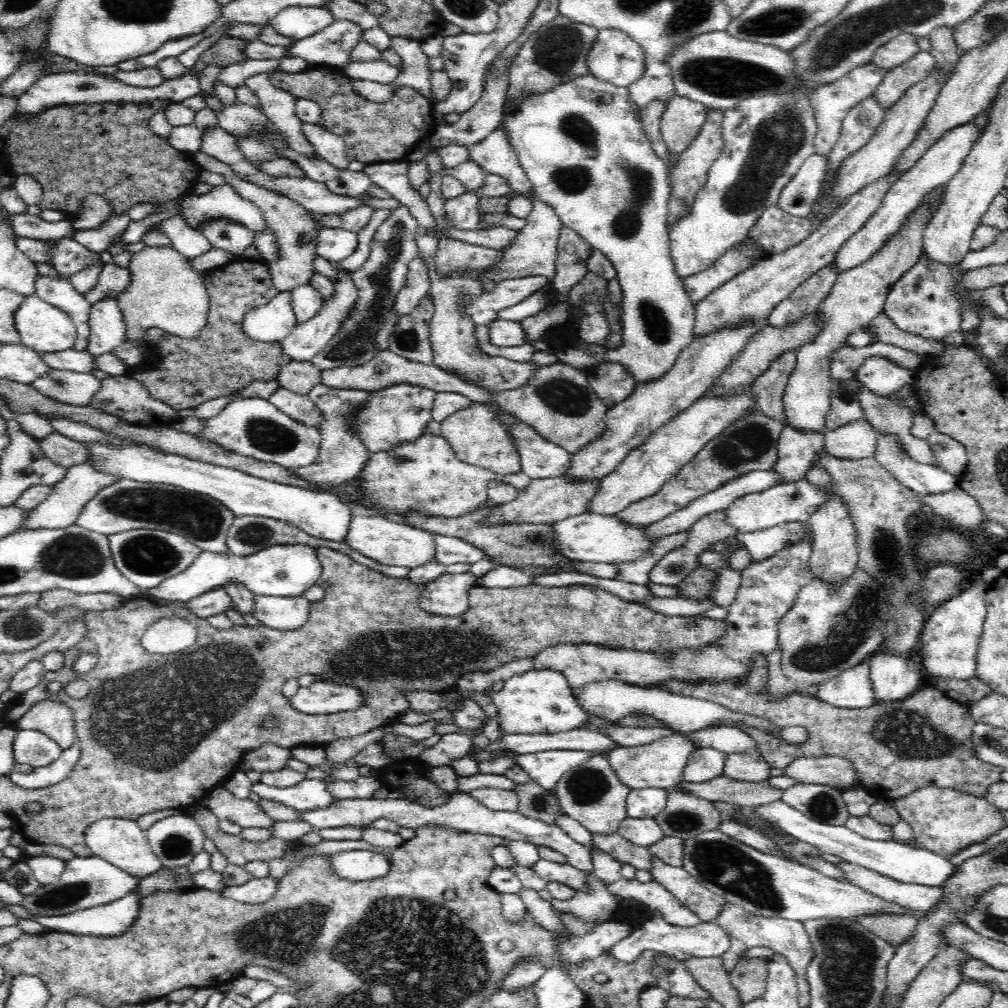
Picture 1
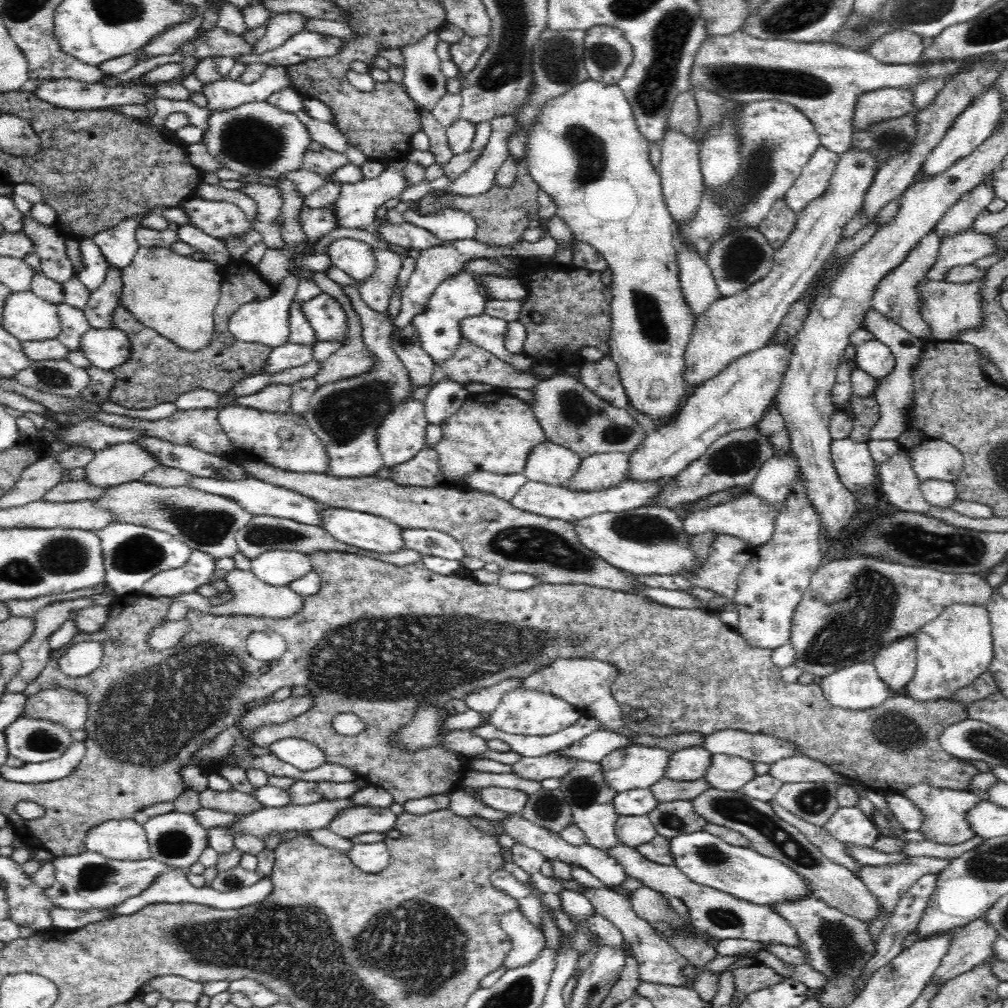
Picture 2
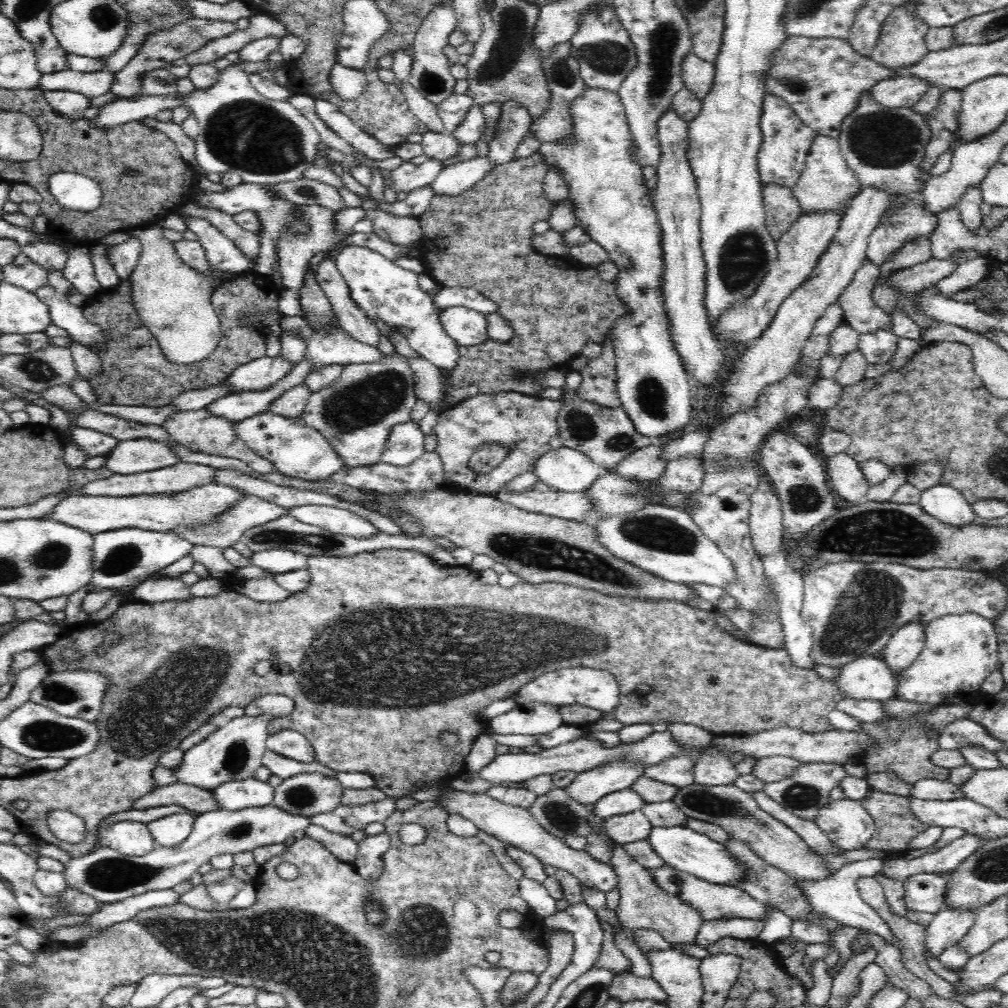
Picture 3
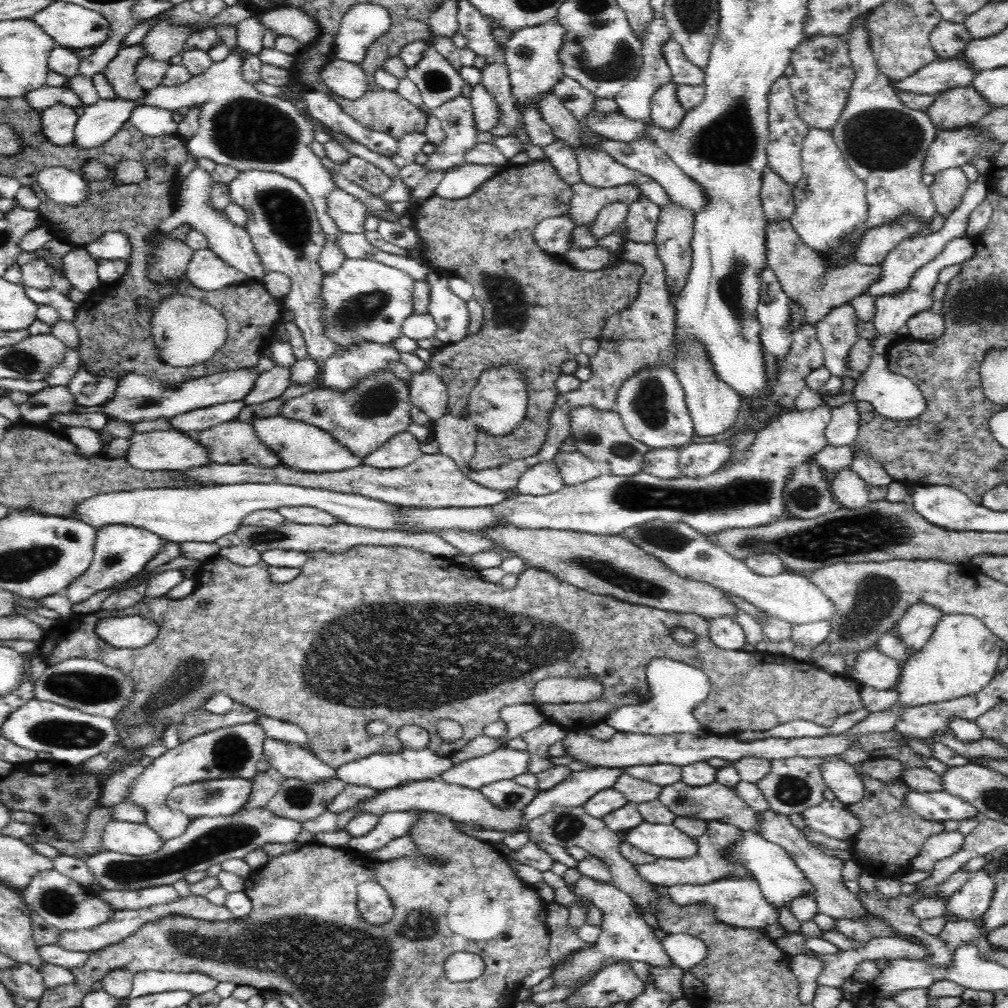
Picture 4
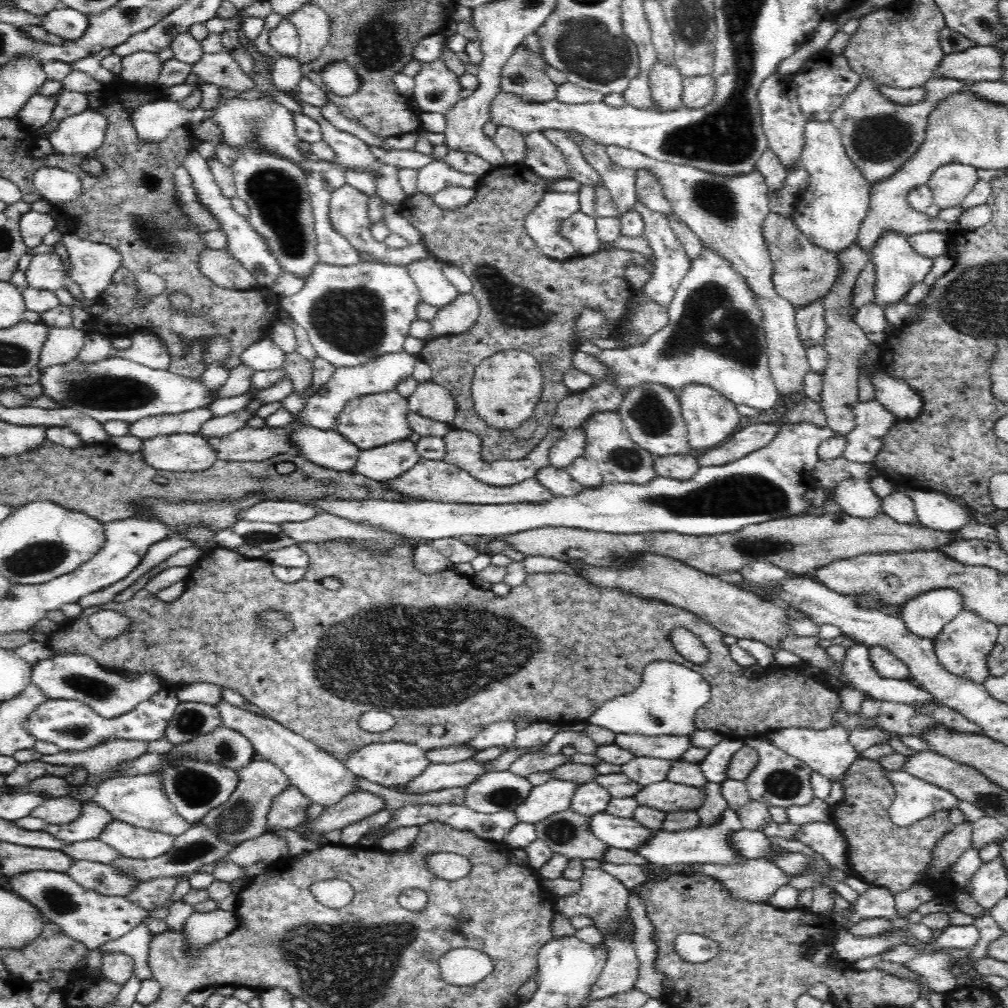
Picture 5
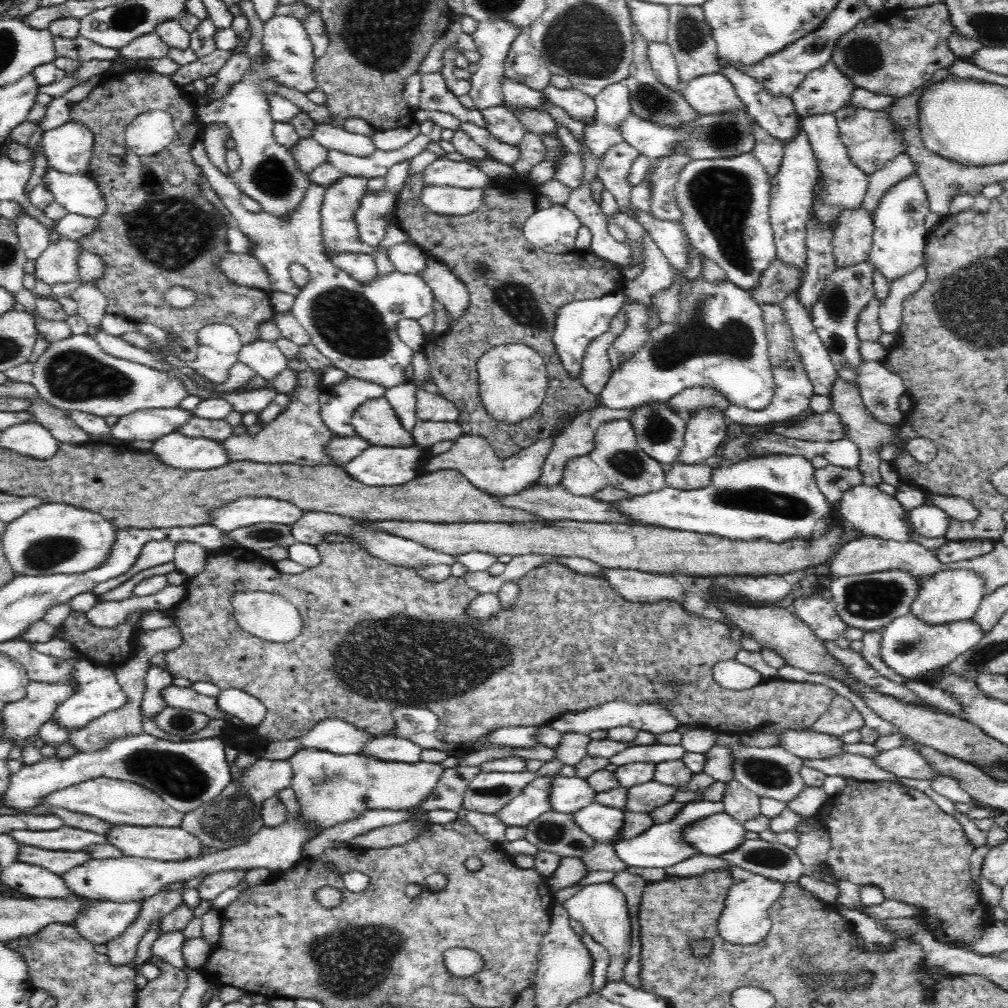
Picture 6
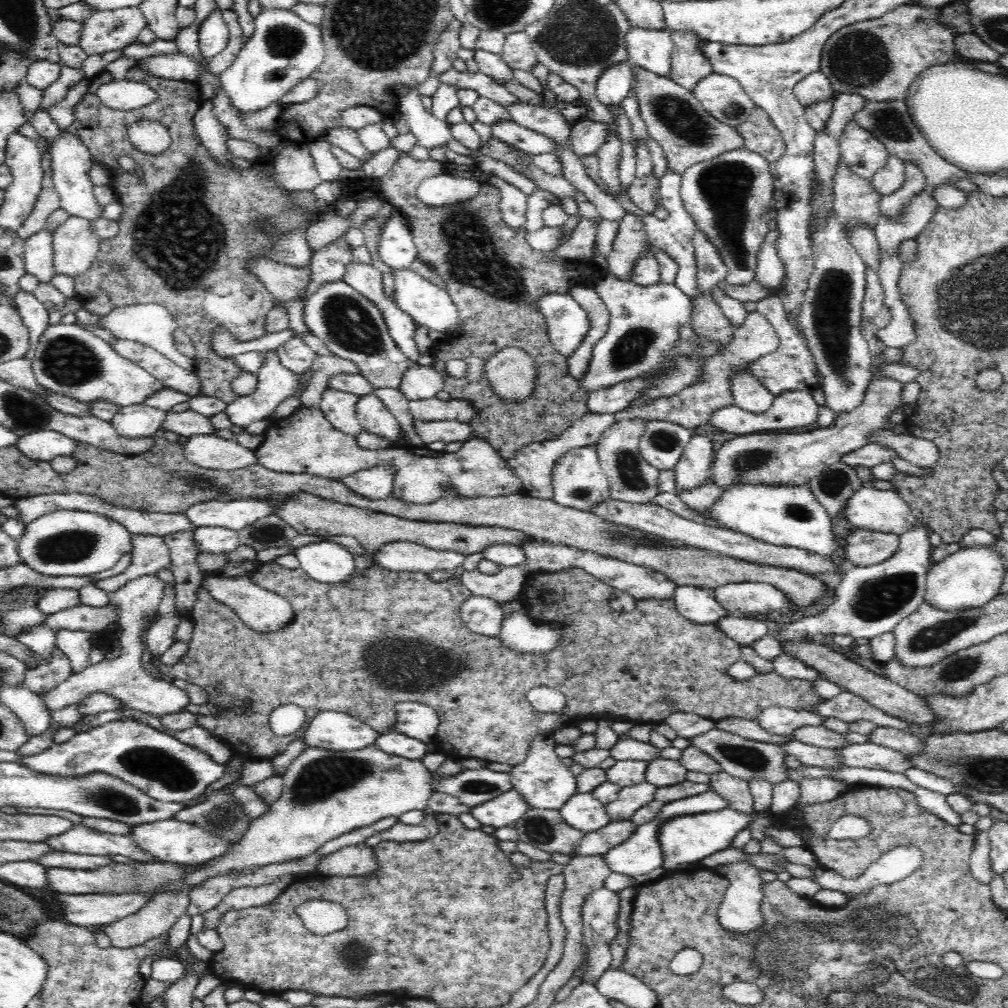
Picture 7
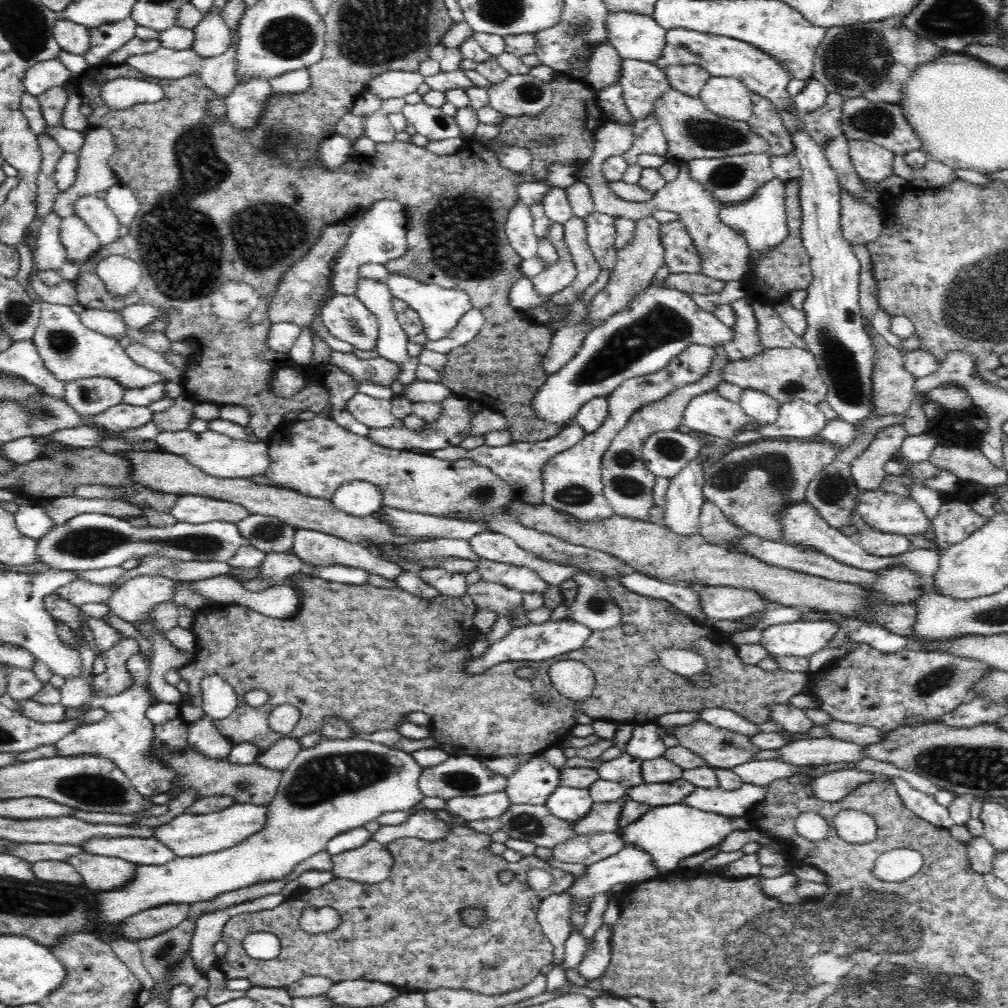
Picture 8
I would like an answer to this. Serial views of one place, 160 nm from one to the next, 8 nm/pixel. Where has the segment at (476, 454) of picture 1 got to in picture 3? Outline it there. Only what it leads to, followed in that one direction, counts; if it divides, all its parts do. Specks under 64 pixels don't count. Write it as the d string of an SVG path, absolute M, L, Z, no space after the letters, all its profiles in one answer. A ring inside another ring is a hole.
M520 392L482 393L450 407L439 414L435 433L435 451L442 459L444 473L454 486L478 495L493 495L523 472L530 472L540 456L563 446L560 429L556 423L559 403L556 400L534 398ZM488 443L510 447L510 454L500 466L486 474L470 470L469 460L474 451Z

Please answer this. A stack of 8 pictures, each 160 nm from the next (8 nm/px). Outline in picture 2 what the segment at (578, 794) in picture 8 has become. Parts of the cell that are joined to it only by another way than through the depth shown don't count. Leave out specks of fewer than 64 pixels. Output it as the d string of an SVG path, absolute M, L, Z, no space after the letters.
M703 830L669 838L669 849L675 865L693 882L730 893L754 904L771 908L774 903L814 897L806 879L783 862L762 856L751 847L728 844L721 837Z

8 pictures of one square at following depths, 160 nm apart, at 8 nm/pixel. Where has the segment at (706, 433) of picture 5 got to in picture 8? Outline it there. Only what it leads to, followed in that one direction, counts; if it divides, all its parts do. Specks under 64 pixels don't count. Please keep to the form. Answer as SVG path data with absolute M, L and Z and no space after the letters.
M696 458L670 480L662 522L675 534L692 536L699 532L698 518L705 502L702 492L705 469Z

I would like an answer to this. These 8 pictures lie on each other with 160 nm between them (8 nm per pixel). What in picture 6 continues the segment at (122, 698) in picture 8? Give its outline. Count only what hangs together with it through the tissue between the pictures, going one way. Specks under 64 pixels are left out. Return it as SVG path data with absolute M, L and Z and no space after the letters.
M132 734L132 736L120 736L114 742L110 742L106 748L93 751L77 751L67 758L59 758L57 755L44 757L42 760L31 765L23 765L18 772L11 776L8 790L2 796L5 806L17 808L18 810L30 810L34 806L43 804L42 799L51 792L68 788L69 786L86 782L98 777L113 778L140 784L149 788L164 799L172 808L186 814L205 802L212 801L232 782L230 765L227 760L226 743L221 737L204 738L192 742L173 742L163 740L152 734Z

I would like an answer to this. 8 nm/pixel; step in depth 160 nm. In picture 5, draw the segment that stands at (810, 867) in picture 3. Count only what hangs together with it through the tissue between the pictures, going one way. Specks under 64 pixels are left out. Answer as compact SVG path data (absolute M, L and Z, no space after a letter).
M666 779L643 786L633 797L640 806L649 806L666 813L682 809L696 811L705 799L701 787L673 783Z

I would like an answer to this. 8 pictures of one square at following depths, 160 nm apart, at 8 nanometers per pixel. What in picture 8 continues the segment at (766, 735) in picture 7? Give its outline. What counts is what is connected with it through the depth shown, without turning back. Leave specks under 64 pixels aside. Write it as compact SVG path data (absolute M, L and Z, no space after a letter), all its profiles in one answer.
M703 708L697 710L697 715L708 724L742 734L744 736L756 736L760 734L758 724L754 724L748 718L738 716L738 713L725 708Z

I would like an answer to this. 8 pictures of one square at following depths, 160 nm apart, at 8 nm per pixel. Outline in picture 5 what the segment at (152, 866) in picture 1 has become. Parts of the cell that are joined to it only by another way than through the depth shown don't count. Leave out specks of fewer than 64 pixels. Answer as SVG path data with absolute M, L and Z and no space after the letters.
M113 820L102 829L99 839L122 856L146 860L170 852L175 836Z

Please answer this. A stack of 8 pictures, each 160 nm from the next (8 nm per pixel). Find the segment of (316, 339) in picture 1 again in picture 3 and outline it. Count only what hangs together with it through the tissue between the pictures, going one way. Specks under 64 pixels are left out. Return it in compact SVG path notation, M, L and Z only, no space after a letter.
M279 354L274 358L264 355L235 367L223 384L229 386L232 393L238 395L249 391L267 390L266 388L278 384L293 366L294 364Z

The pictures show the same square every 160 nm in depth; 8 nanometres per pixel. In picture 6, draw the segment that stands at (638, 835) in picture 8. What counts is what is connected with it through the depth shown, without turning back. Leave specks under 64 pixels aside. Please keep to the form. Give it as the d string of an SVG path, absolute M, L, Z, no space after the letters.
M725 810L687 824L682 831L684 842L691 844L700 855L721 855L738 848L746 839L743 823Z

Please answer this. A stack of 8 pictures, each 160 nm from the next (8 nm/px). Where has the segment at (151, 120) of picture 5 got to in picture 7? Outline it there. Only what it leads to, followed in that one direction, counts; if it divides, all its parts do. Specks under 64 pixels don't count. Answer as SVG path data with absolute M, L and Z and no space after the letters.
M143 121L130 126L129 140L143 154L158 156L172 144L170 131L158 121Z

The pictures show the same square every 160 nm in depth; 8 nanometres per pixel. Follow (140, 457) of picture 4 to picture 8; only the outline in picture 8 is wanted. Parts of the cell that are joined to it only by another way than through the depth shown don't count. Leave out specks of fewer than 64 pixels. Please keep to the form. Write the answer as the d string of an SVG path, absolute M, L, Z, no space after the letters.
M208 429L203 433L183 430L162 433L158 440L158 450L180 455L192 465L202 469L206 474L218 478L250 478L266 474L270 466L268 440L258 439L257 442L230 438L226 434Z

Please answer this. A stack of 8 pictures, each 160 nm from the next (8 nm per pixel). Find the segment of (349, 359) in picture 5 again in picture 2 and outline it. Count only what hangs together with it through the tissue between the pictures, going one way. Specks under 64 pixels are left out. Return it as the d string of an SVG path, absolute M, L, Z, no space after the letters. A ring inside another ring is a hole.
M340 238L334 240L327 255L340 270L351 276L357 285L370 280L376 272L377 261L373 249L368 244L354 239ZM468 270L468 274L458 274L444 279L435 288L434 294L428 298L426 310L415 314L411 320L411 325L418 333L422 350L427 352L437 365L446 362L448 358L452 358L460 340L463 338L461 320L482 314L486 301L488 299L478 292L472 270ZM449 377L435 379L425 401L428 424L439 425L452 416L469 398L463 384Z

